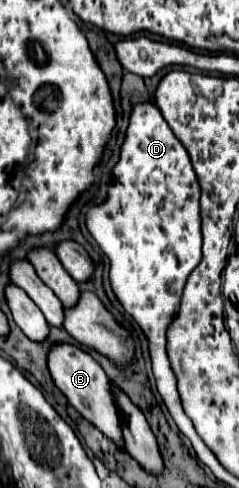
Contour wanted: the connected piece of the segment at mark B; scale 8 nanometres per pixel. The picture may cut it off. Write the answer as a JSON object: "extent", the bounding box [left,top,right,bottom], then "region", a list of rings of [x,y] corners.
{"extent":[46,343,124,447],"region":[[[54,343],[48,351],[46,357],[48,363],[48,371],[56,383],[56,387],[68,397],[70,405],[84,417],[88,419],[92,425],[96,425],[106,437],[114,439],[118,447],[124,447],[122,435],[120,435],[120,425],[118,425],[118,409],[110,397],[110,385],[108,385],[108,377],[102,371],[102,367],[94,361],[94,357],[86,351],[82,351],[76,345],[70,343]]]}

